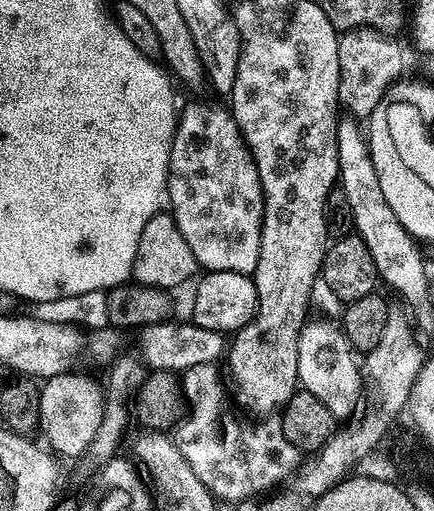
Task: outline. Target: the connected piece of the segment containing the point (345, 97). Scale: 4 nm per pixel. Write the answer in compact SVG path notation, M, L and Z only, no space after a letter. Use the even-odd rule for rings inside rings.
M347 29L338 39L340 83L338 99L351 118L369 119L376 105L389 94L390 87L403 76L402 49L393 36L377 29Z

